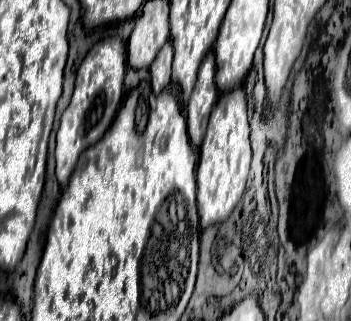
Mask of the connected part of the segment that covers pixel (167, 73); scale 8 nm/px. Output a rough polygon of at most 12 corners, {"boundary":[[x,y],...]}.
{"boundary":[[167,44],[149,68],[159,94],[171,82],[173,46]]}

